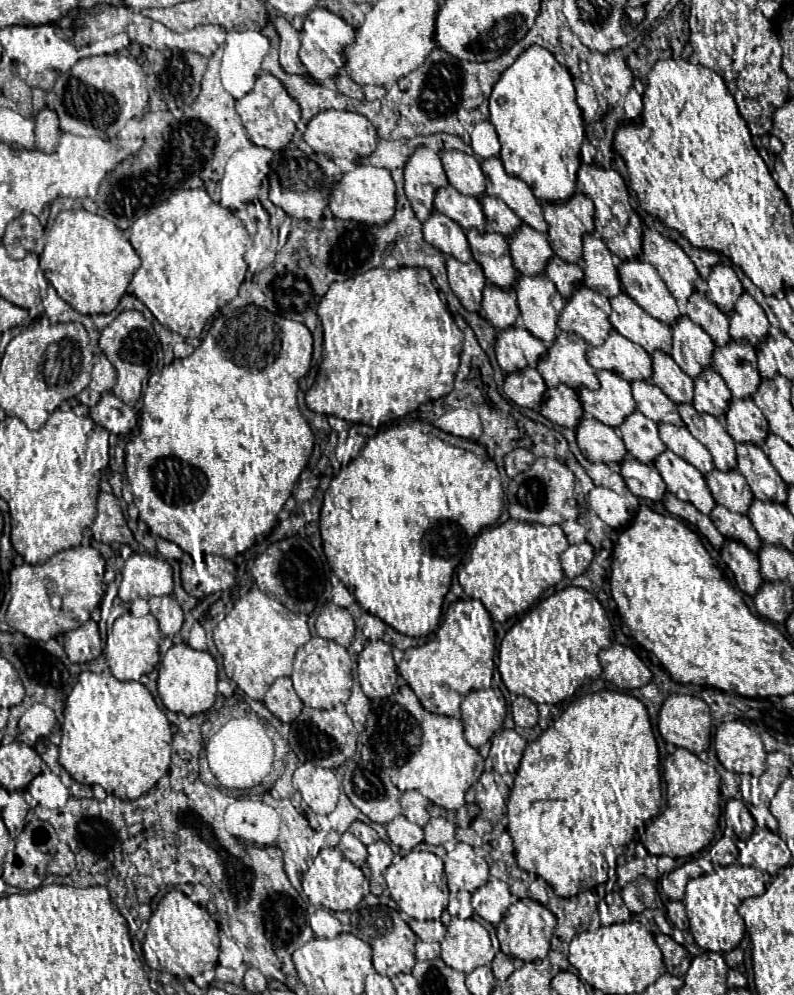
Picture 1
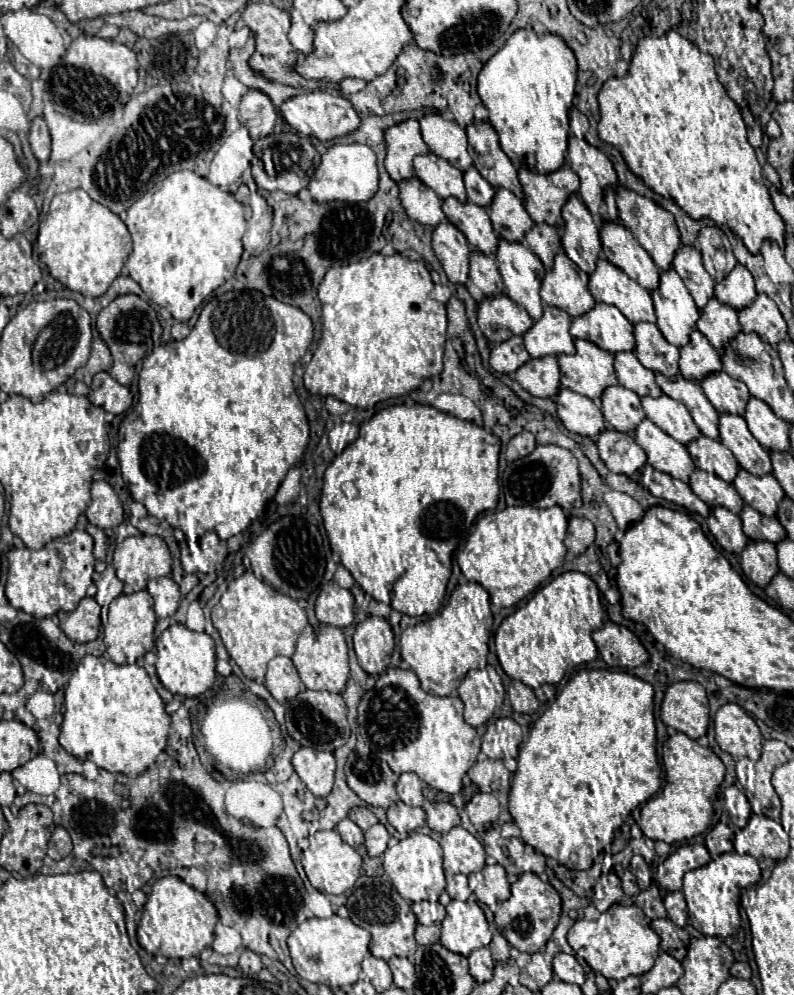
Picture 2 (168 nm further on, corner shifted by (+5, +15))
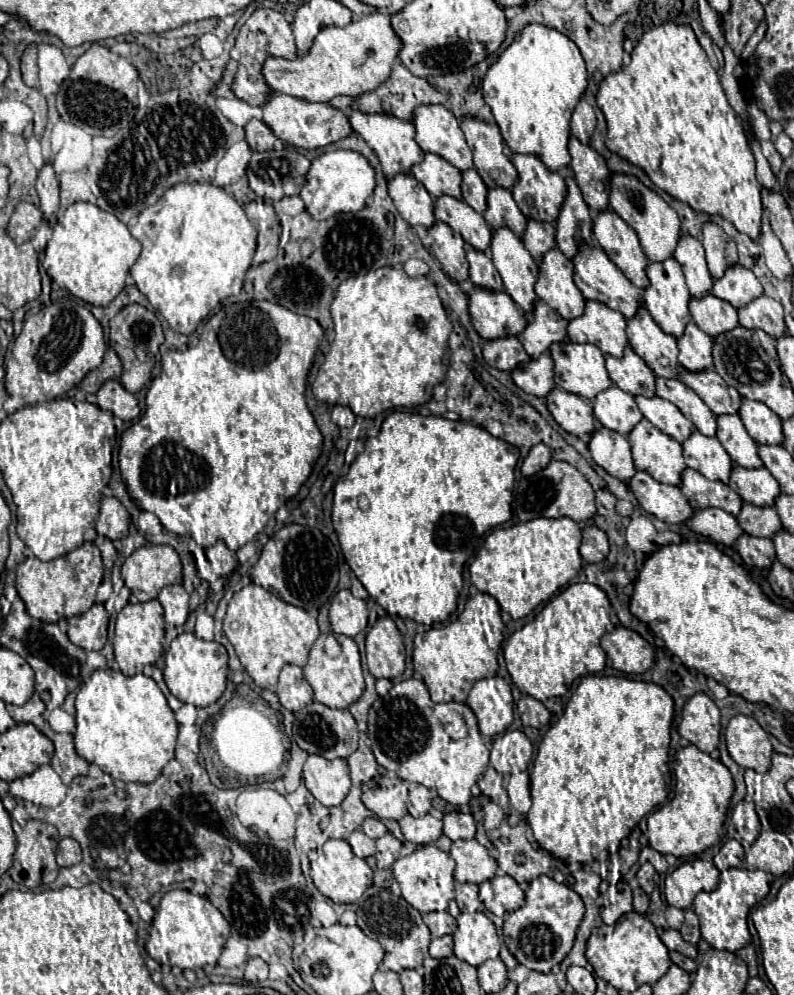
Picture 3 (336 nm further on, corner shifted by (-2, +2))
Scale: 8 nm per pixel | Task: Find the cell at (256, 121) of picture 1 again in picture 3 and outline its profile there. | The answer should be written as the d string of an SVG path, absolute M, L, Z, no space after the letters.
M251 119L245 125L245 135L247 135L247 143L253 151L269 151L277 139L275 133L261 119Z

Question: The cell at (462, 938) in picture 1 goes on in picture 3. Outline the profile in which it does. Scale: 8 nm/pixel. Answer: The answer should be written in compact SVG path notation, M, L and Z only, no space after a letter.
M461 913L457 917L457 931L453 933L455 957L479 967L487 959L499 957L499 937L493 921L481 913Z

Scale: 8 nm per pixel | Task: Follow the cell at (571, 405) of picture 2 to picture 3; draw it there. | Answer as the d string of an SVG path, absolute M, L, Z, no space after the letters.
M557 387L549 393L547 407L553 419L561 425L561 429L575 437L591 435L597 429L591 403L579 395L567 393Z

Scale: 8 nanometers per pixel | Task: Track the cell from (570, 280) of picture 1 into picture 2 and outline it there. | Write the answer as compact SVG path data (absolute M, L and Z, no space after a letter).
M534 224L524 236L526 246L542 260L546 268L554 264L554 254L560 250L560 234L550 224Z

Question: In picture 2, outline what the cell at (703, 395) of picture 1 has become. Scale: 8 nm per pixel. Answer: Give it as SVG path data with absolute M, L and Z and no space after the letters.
M692 330L690 342L680 348L680 374L688 380L702 380L710 372L718 372L718 370L720 370L720 354L712 348L708 338L700 330Z

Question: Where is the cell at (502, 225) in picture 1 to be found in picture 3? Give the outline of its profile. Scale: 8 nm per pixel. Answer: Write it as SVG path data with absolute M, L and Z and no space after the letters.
M469 169L463 173L461 191L463 191L463 201L467 205L471 205L477 213L485 213L485 209L487 209L487 187L475 169Z

